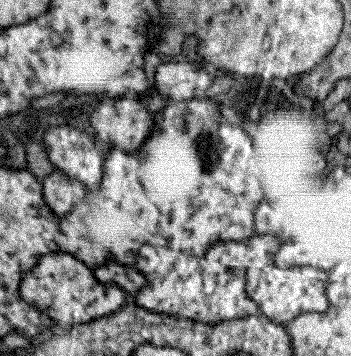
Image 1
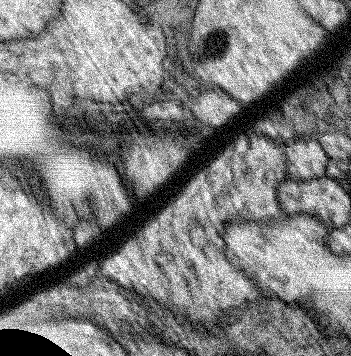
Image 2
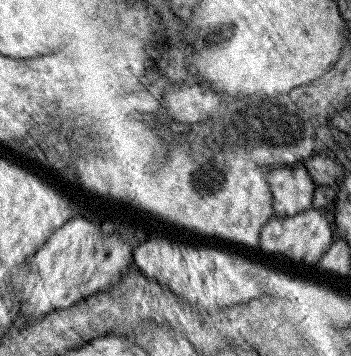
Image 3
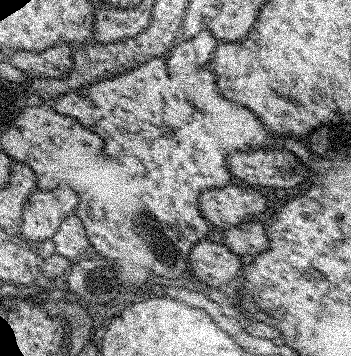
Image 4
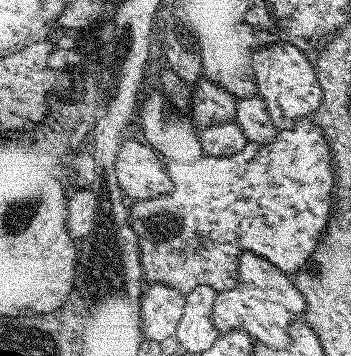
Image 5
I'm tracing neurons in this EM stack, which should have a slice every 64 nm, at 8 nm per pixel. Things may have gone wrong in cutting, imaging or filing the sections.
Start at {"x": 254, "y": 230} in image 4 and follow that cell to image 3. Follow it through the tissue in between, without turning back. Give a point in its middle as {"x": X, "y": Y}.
{"x": 140, "y": 102}

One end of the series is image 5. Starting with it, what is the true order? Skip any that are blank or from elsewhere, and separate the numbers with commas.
5, 2, 3, 1, 4

